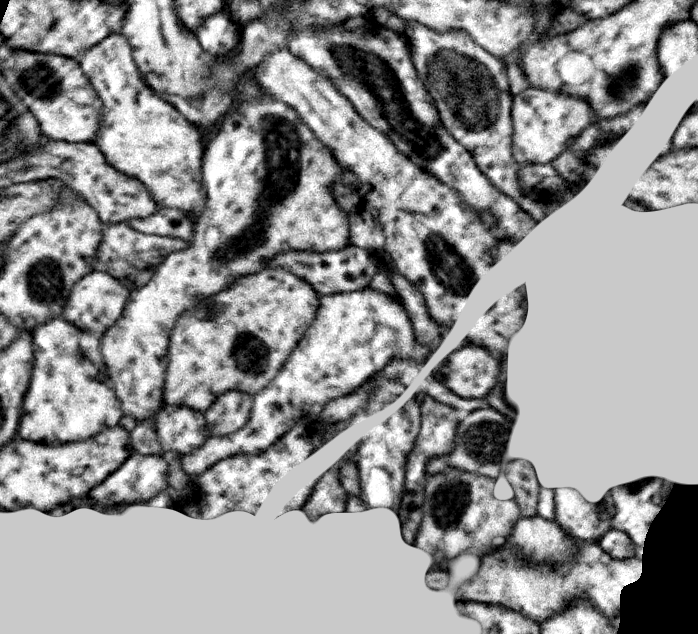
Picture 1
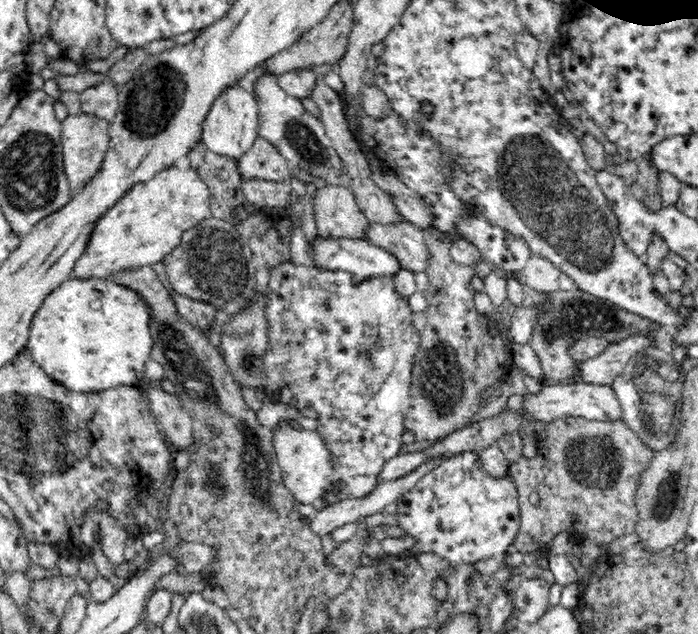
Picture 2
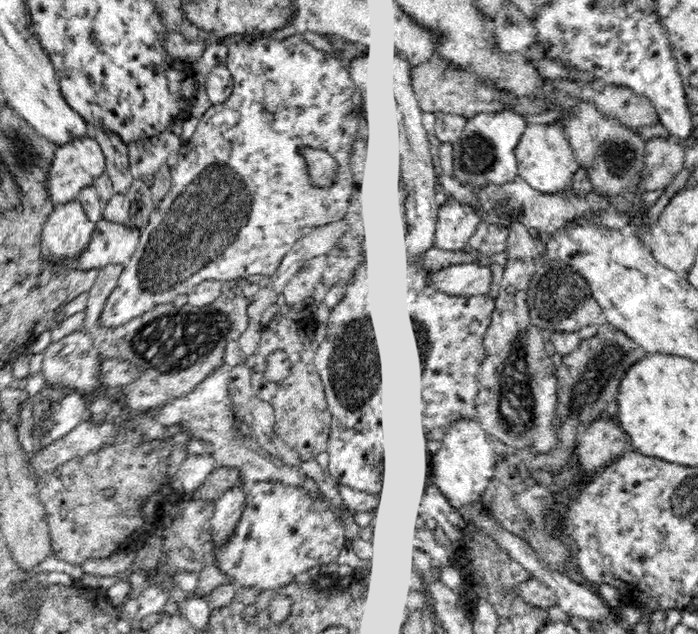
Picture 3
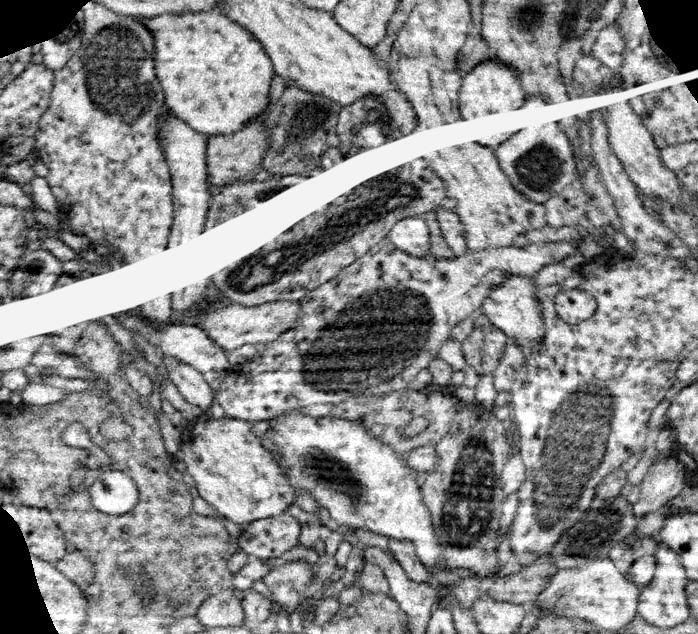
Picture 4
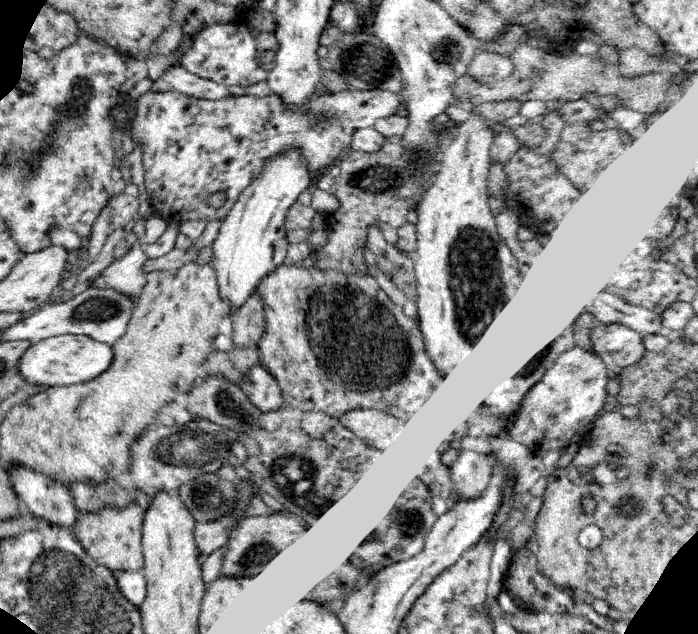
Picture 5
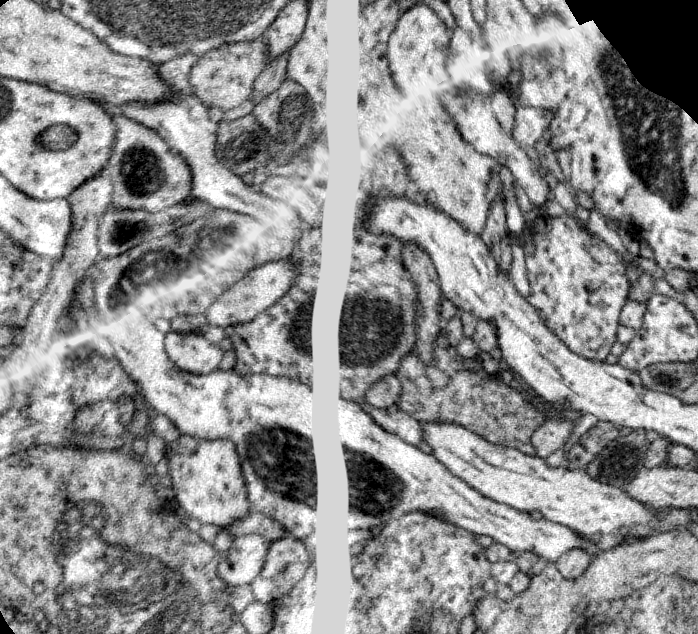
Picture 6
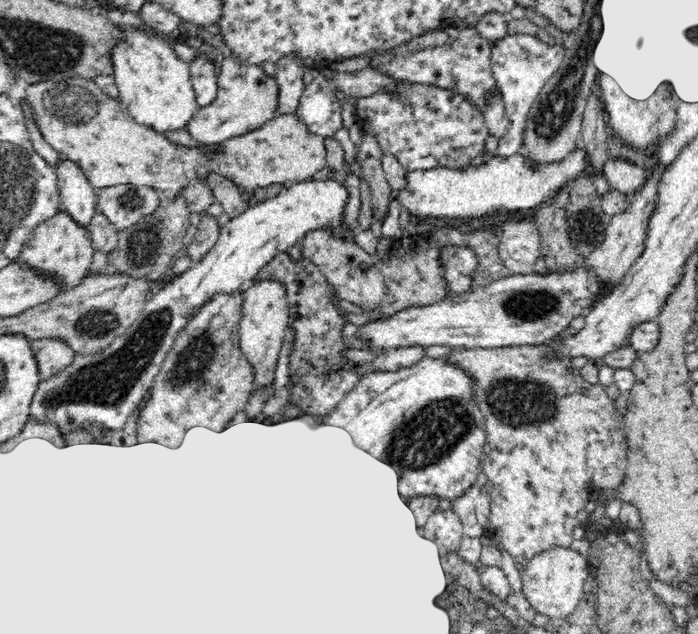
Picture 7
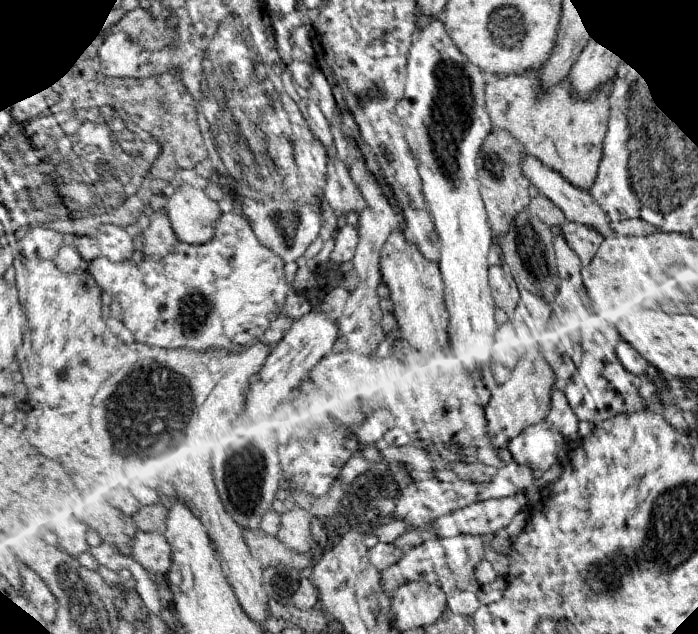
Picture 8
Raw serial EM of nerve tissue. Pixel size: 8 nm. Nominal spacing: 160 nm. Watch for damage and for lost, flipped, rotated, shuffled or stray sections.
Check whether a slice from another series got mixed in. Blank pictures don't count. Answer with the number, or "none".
1

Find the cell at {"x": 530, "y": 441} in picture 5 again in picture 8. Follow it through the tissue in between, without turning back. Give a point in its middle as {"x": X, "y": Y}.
{"x": 191, "y": 213}

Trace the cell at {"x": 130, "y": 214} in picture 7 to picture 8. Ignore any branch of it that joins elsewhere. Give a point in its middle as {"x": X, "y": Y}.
{"x": 583, "y": 241}

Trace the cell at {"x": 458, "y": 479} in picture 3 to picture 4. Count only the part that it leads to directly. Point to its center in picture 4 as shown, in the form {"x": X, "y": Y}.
{"x": 235, "y": 327}

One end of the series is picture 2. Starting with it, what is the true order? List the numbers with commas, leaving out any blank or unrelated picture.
2, 3, 4, 5, 6, 7, 8

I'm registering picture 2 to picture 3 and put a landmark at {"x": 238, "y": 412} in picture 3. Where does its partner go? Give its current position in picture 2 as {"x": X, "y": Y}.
{"x": 503, "y": 395}

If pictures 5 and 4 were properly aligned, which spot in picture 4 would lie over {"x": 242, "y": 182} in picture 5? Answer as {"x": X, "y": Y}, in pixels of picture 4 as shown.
{"x": 566, "y": 336}

